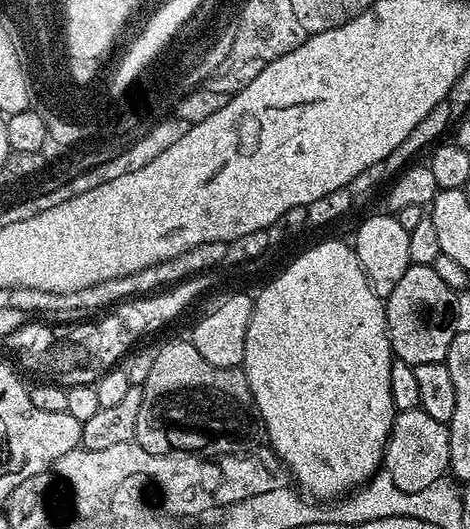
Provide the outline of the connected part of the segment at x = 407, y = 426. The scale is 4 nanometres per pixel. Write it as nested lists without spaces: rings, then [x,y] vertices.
[[[421,407],[397,412],[394,423],[390,426],[390,435],[386,438],[384,469],[392,477],[396,489],[404,489],[404,493],[420,493],[420,489],[428,489],[428,485],[443,478],[450,470],[449,426],[436,421],[436,417],[428,417],[428,413],[424,413]]]

